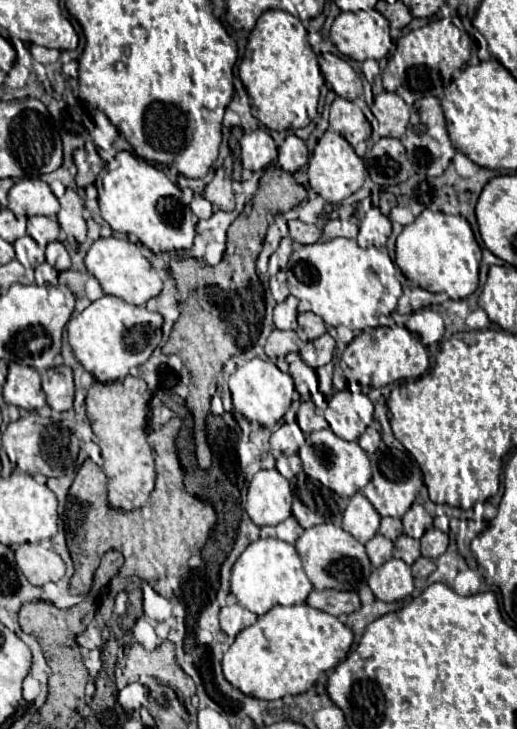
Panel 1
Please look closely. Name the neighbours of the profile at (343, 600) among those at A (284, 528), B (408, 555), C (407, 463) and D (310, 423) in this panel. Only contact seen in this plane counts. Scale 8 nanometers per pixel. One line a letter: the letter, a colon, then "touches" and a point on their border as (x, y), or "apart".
A: apart
B: apart
C: apart
D: apart

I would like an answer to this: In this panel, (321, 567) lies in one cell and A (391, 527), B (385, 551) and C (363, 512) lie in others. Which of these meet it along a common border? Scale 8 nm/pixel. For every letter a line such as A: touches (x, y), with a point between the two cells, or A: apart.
A: apart
B: touches (367, 556)
C: touches (353, 536)

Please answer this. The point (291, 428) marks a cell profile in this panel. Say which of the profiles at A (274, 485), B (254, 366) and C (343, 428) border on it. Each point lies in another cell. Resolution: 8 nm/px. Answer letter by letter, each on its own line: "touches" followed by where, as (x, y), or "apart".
A: apart
B: touches (289, 408)
C: apart

